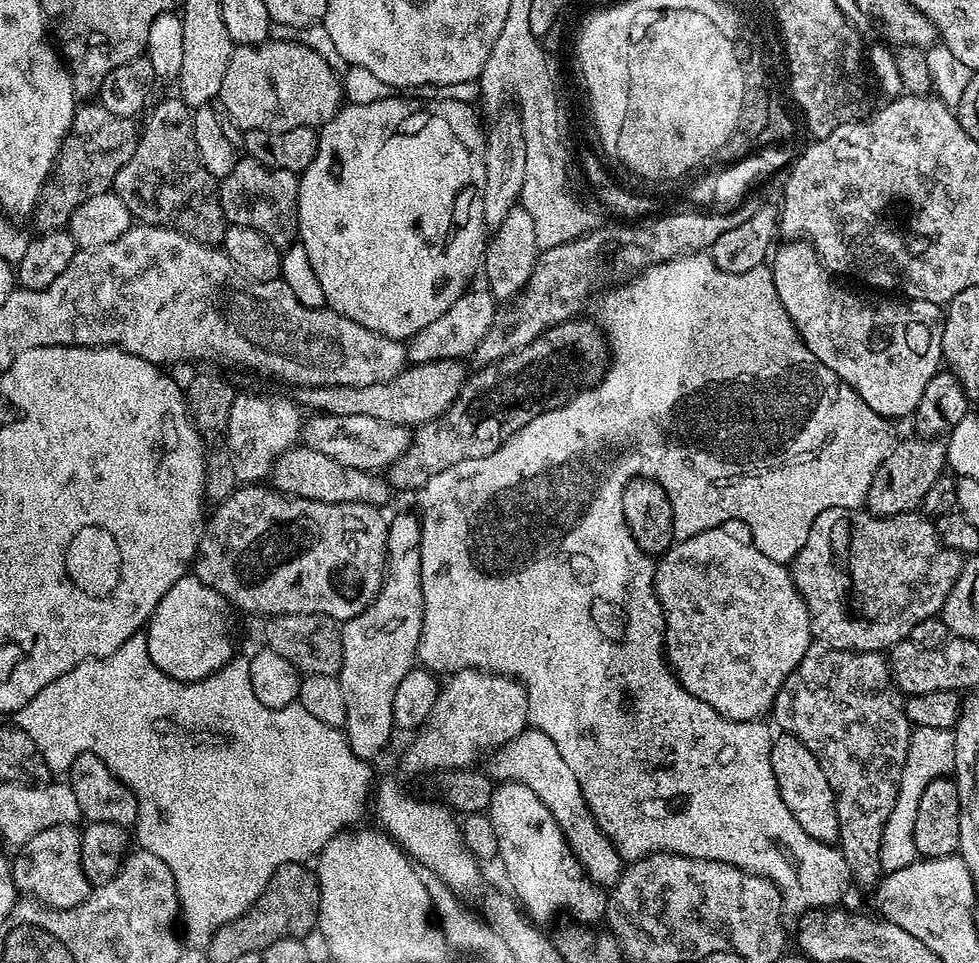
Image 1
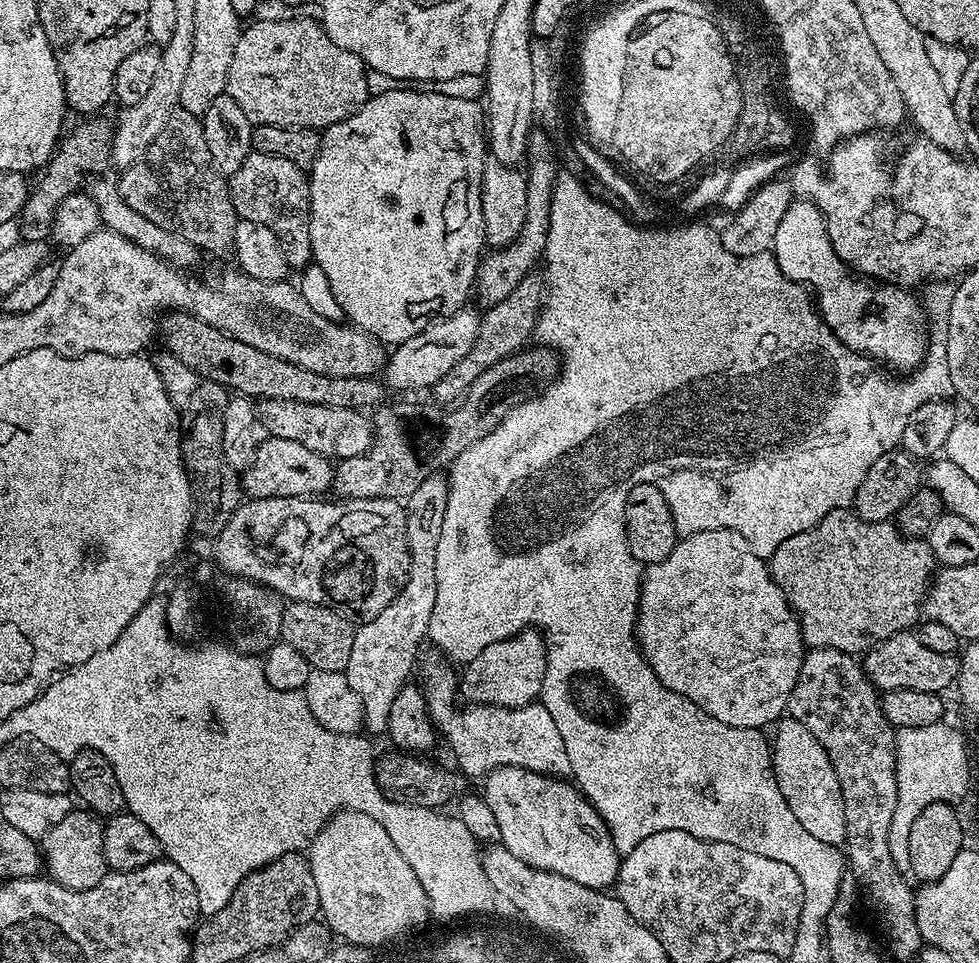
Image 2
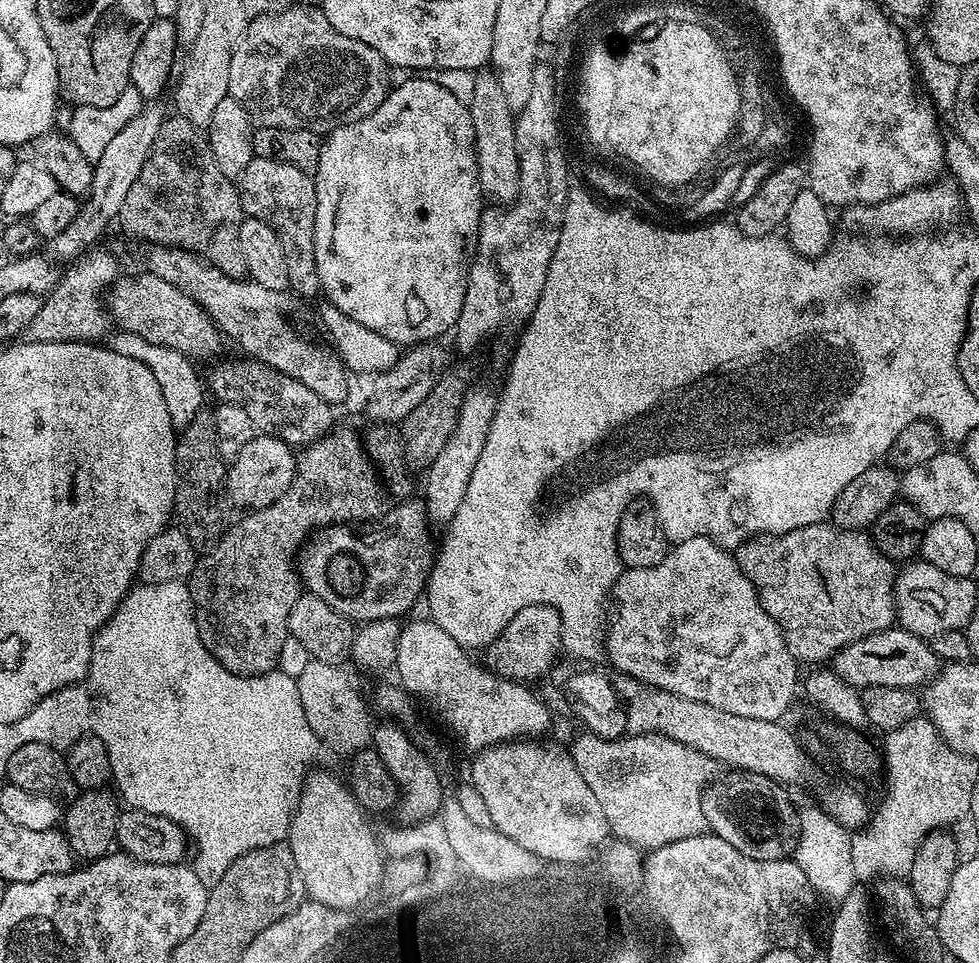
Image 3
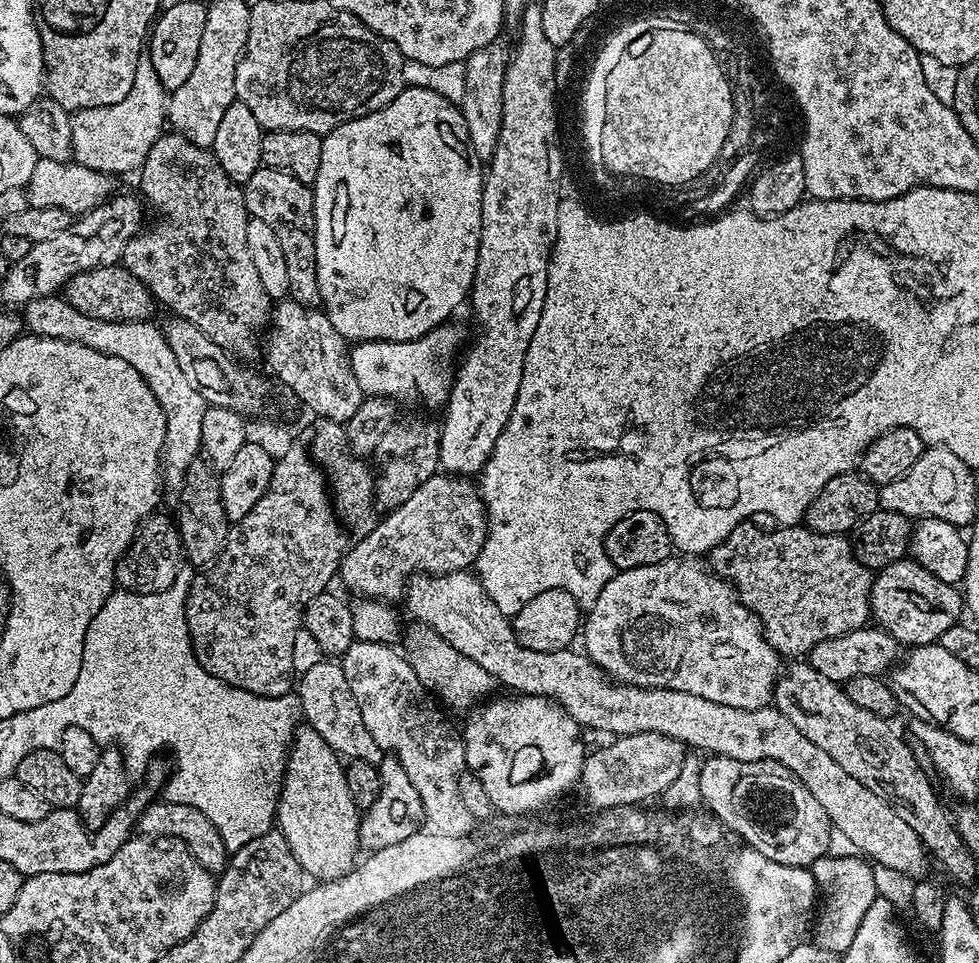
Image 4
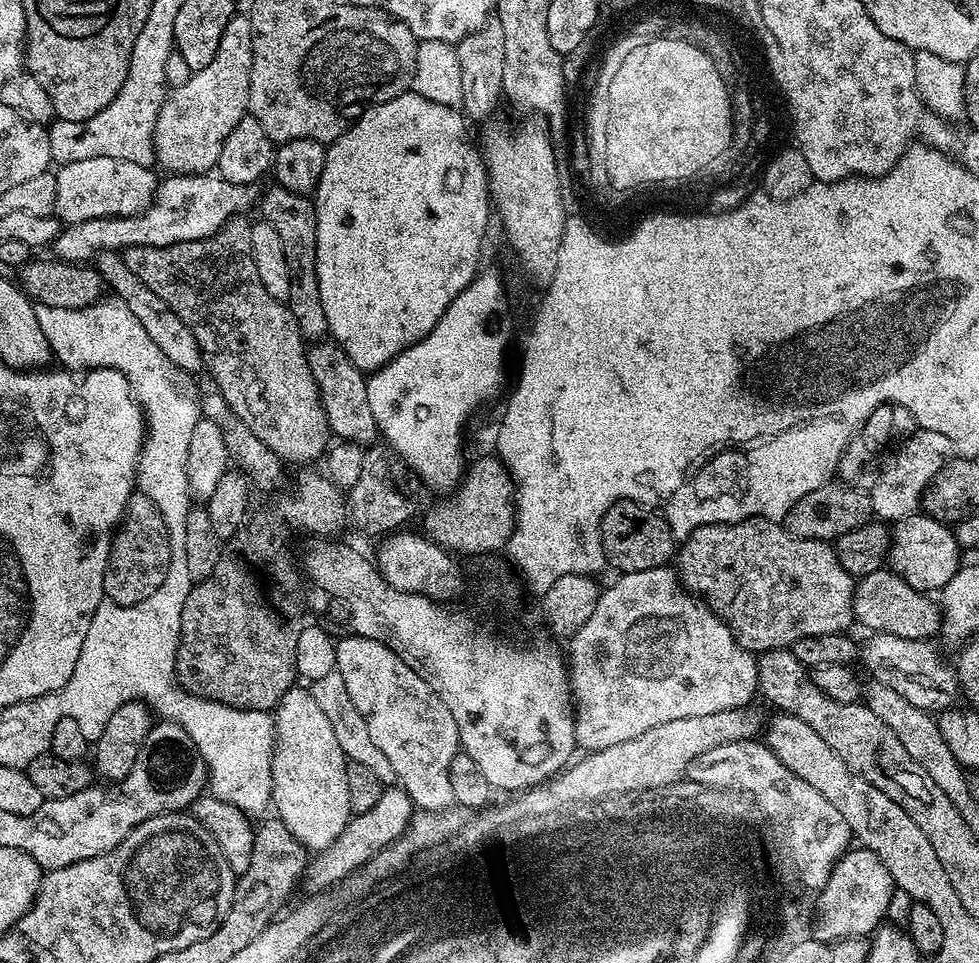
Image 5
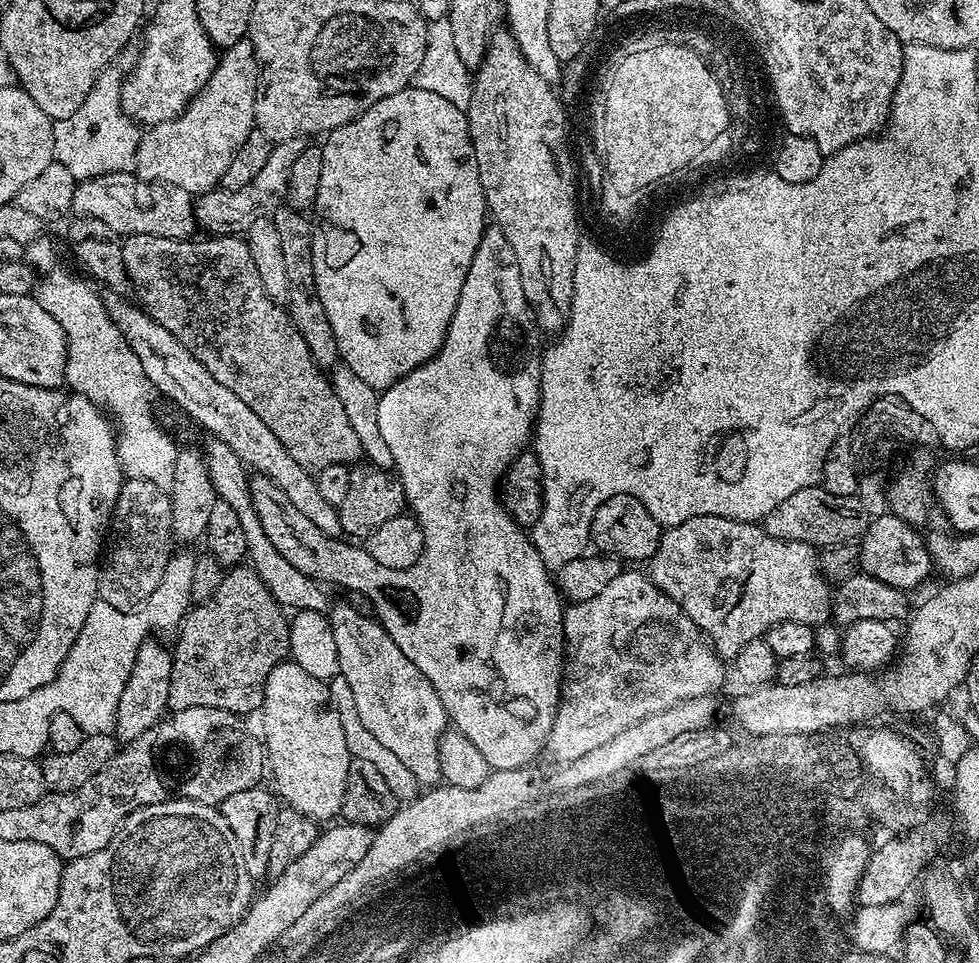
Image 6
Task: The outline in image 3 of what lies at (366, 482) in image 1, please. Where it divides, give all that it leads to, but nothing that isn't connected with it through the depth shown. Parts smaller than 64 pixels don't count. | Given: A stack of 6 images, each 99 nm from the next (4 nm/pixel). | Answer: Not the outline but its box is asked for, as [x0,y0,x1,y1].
[225,433,296,510]

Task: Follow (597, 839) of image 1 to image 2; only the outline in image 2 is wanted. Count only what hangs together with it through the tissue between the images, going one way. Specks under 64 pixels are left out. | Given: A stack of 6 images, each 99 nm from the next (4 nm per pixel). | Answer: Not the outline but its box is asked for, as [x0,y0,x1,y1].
[419,659,571,778]

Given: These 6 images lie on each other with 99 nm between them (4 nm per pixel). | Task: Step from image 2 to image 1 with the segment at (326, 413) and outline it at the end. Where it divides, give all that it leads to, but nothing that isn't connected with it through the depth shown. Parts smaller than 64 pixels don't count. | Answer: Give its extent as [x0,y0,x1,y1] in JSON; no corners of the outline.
[302,414,412,473]

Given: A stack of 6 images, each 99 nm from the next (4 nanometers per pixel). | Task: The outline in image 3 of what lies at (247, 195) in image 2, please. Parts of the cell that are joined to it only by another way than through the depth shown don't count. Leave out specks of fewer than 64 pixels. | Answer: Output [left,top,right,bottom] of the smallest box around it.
[235,157,320,297]

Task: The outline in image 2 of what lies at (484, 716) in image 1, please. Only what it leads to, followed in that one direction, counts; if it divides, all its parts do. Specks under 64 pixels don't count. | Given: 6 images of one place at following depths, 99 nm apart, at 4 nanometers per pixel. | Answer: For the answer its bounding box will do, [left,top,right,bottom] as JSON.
[458,630,548,708]

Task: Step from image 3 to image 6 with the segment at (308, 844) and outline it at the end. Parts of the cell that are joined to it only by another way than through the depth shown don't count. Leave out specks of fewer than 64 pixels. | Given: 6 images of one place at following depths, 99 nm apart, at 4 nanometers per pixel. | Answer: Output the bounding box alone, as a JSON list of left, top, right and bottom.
[262,662,353,821]

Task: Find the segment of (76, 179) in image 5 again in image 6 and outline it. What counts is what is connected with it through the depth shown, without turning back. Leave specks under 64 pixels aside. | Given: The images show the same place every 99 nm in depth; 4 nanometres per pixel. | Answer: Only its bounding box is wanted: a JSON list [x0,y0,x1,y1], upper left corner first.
[72,171,198,240]

